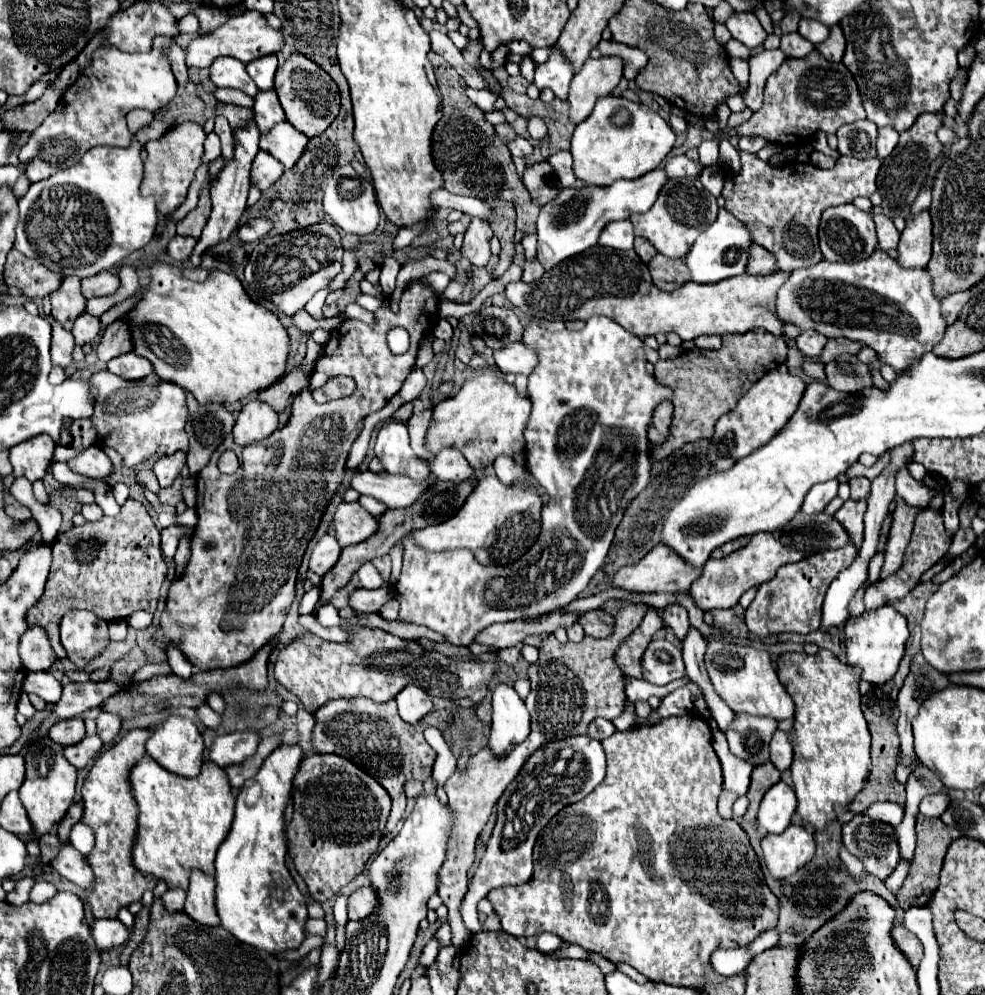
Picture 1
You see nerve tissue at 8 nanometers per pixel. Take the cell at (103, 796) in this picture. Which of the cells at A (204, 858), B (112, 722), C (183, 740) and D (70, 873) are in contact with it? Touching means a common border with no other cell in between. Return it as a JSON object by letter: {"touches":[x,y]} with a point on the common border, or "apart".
{"A":{"touches":[136,822]},"B":{"touches":[113,743]},"C":{"touches":[146,740]},"D":{"touches":[91,871]}}

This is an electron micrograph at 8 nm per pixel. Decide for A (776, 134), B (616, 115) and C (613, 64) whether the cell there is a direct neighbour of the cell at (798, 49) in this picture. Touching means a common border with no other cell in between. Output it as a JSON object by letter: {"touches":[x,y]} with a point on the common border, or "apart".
{"A":{"touches":[802,57]},"B":"apart","C":"apart"}

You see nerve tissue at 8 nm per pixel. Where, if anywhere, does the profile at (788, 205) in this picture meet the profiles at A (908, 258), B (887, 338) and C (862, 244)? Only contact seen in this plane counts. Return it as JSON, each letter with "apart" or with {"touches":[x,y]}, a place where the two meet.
{"A":"apart","B":{"touches":[808,266]},"C":{"touches":[819,221]}}

